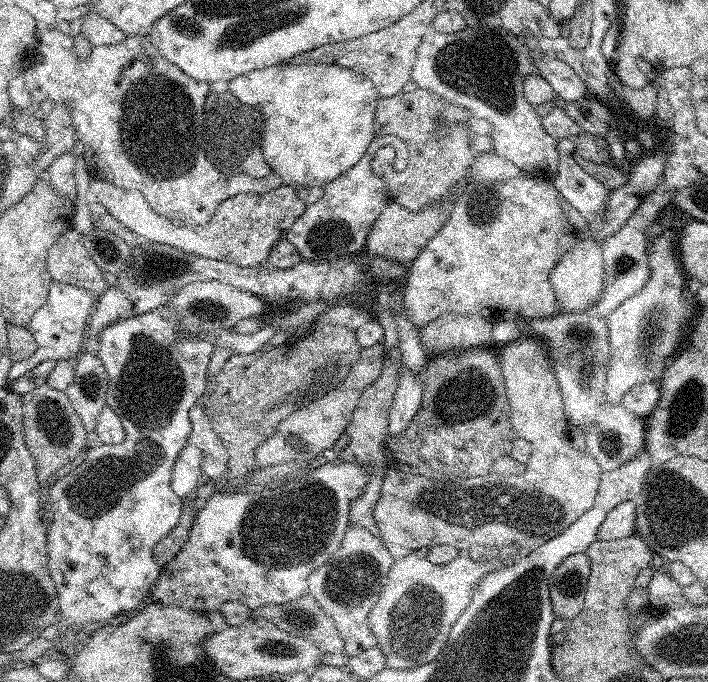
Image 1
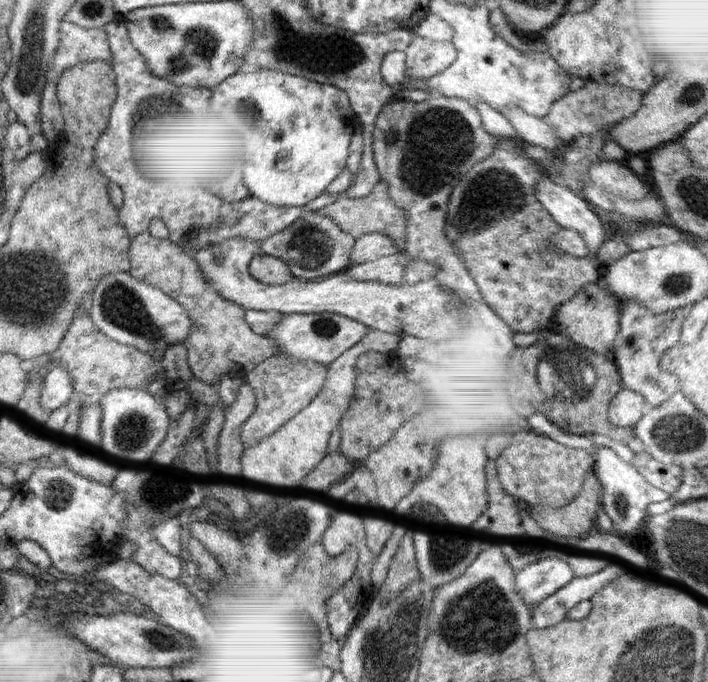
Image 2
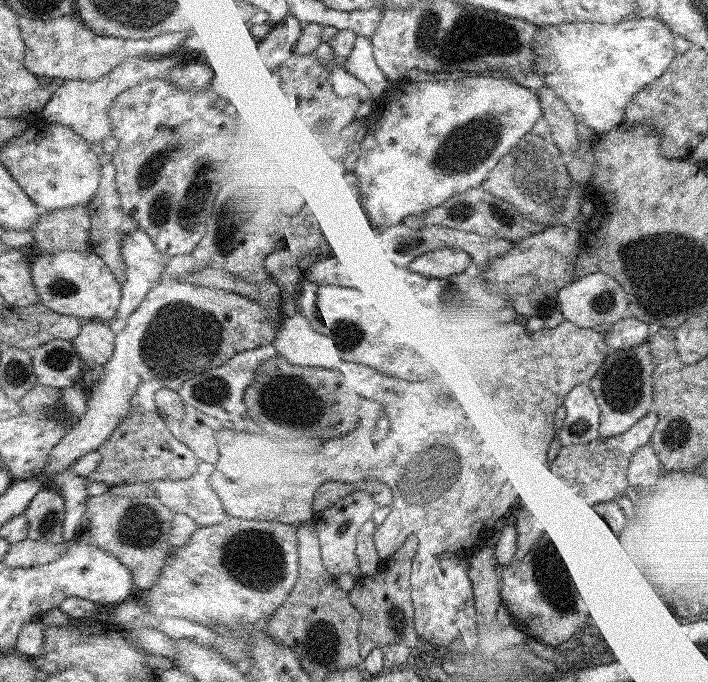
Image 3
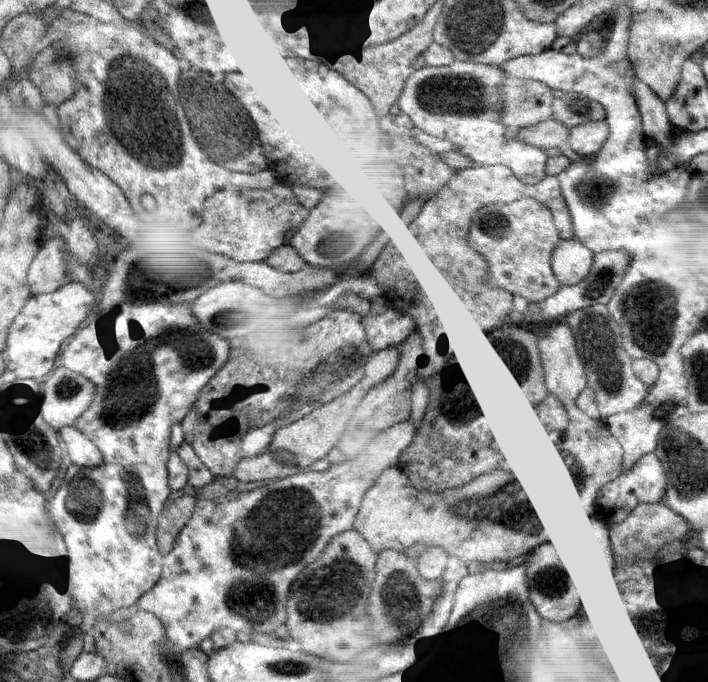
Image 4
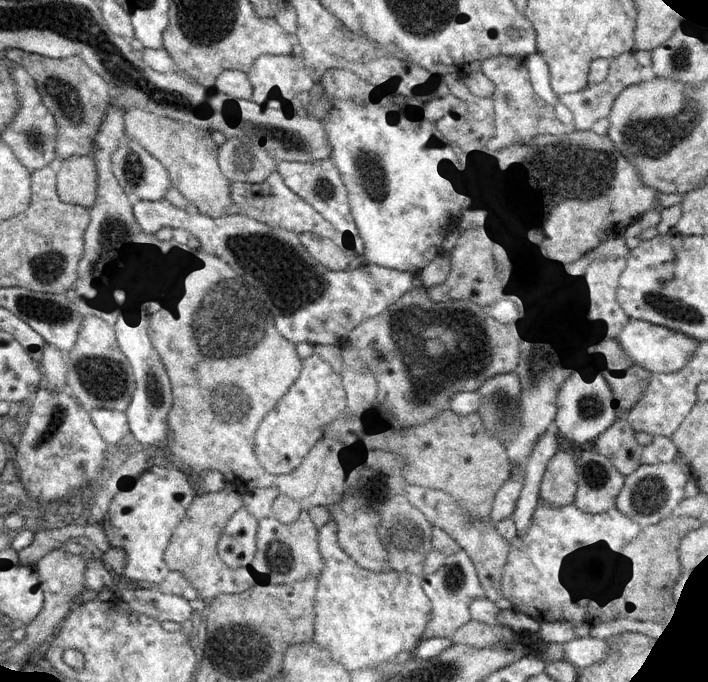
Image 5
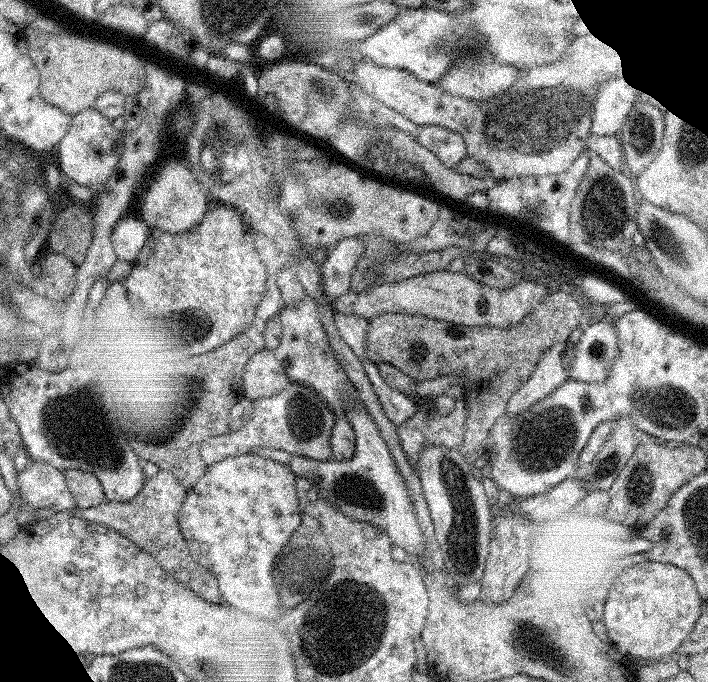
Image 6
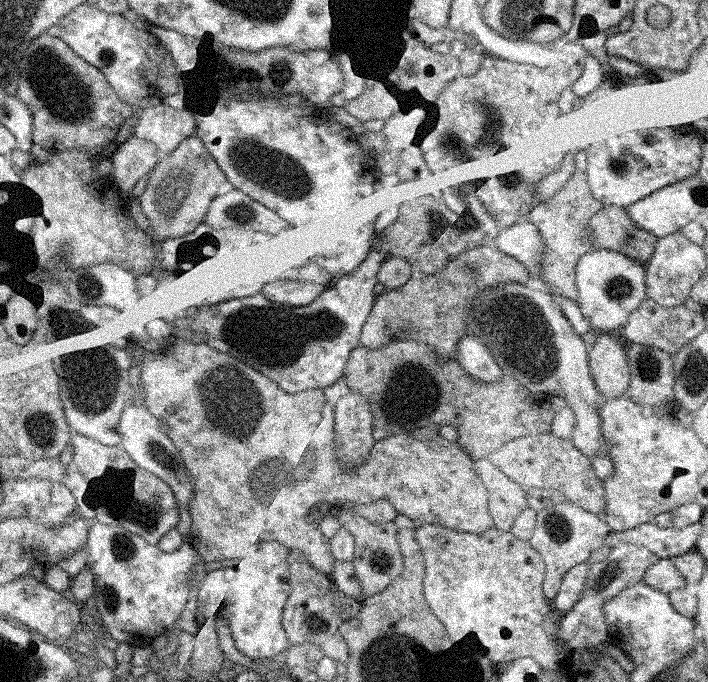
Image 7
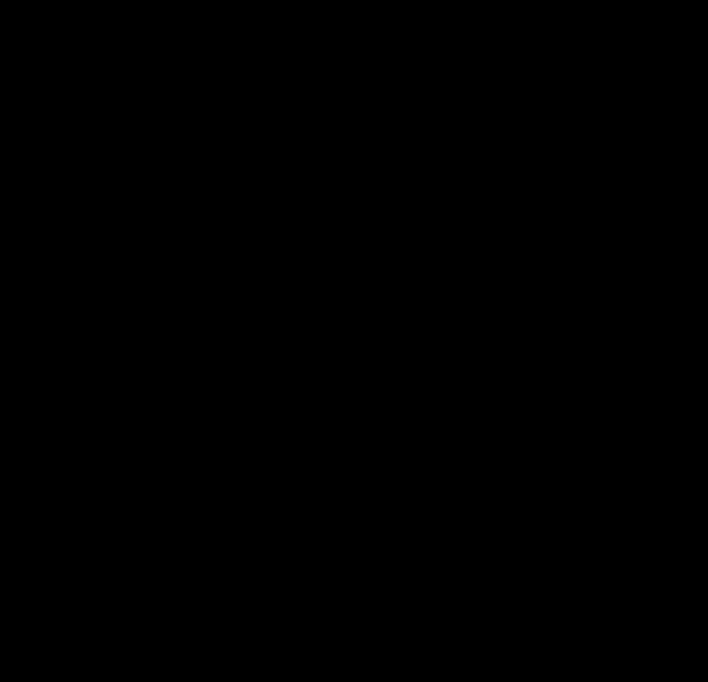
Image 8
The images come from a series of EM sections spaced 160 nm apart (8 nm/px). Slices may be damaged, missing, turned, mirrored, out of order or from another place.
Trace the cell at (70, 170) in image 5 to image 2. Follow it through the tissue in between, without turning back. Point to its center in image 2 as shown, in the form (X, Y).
(11, 382)

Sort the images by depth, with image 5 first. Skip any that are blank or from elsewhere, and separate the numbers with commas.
5, 7, 3, 2, 6, 1, 4

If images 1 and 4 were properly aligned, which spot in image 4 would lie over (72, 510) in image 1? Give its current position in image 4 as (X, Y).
(61, 519)

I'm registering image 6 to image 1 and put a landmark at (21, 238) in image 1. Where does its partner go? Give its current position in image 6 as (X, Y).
(516, 646)

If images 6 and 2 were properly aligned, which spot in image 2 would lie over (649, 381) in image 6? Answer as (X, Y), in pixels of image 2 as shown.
(107, 488)

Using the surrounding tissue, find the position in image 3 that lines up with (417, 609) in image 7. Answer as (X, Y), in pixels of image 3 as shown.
(306, 595)

